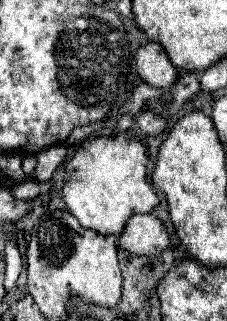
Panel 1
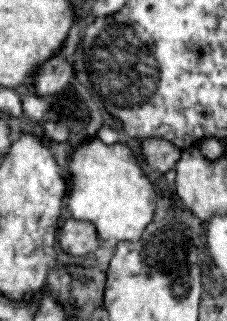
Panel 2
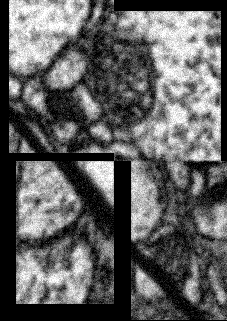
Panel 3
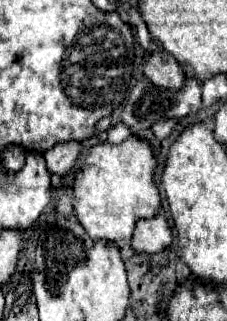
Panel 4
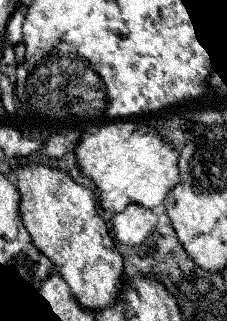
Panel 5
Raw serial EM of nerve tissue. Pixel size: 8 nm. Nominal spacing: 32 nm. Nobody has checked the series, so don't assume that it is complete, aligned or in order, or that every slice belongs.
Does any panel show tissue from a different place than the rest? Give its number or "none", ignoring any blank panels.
none

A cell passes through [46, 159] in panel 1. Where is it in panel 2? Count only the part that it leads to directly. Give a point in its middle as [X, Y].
[163, 155]

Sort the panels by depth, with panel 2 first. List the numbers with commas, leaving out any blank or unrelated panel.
2, 4, 5, 3, 1

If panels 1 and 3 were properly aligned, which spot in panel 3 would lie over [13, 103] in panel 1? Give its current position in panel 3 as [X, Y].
[197, 122]

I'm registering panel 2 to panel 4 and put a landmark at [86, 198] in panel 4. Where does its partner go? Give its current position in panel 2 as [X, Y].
[143, 196]

